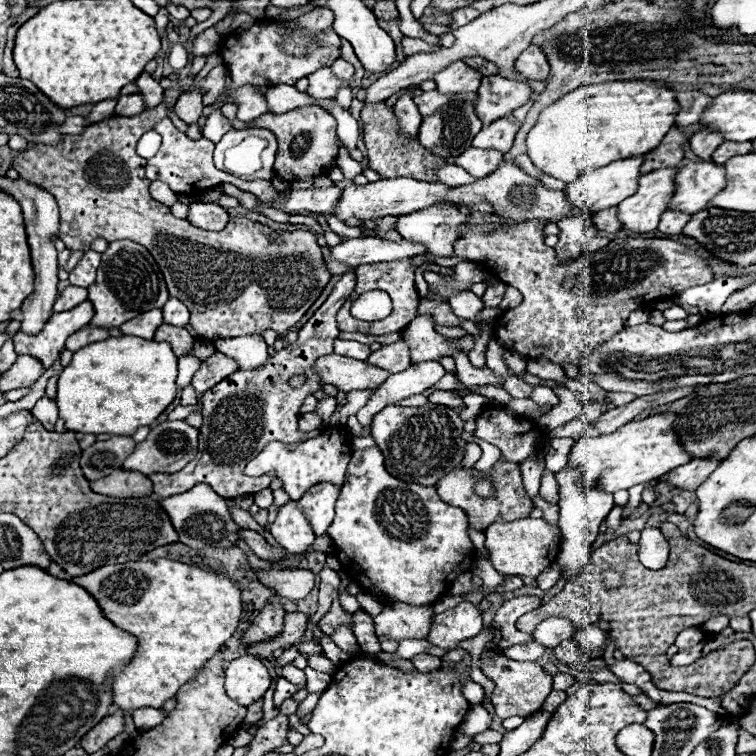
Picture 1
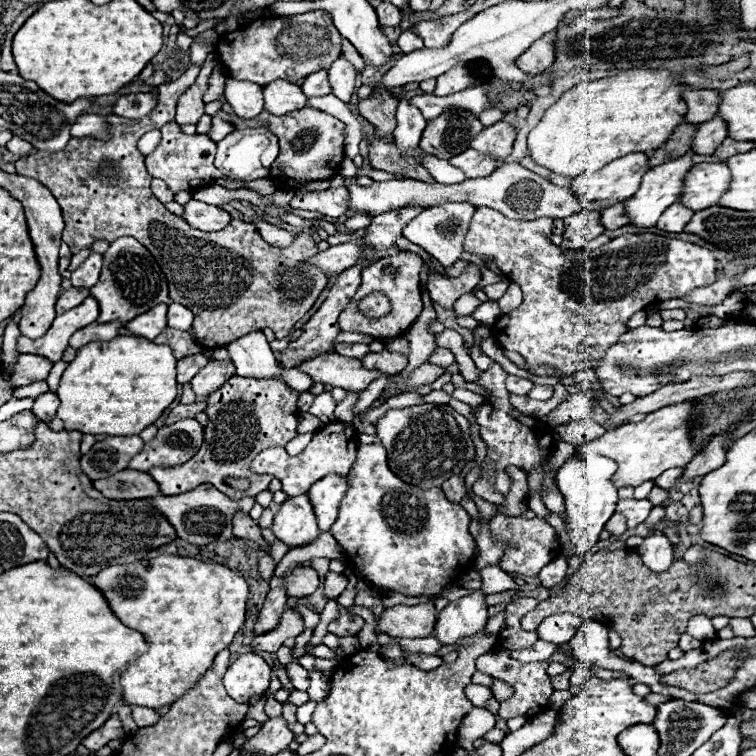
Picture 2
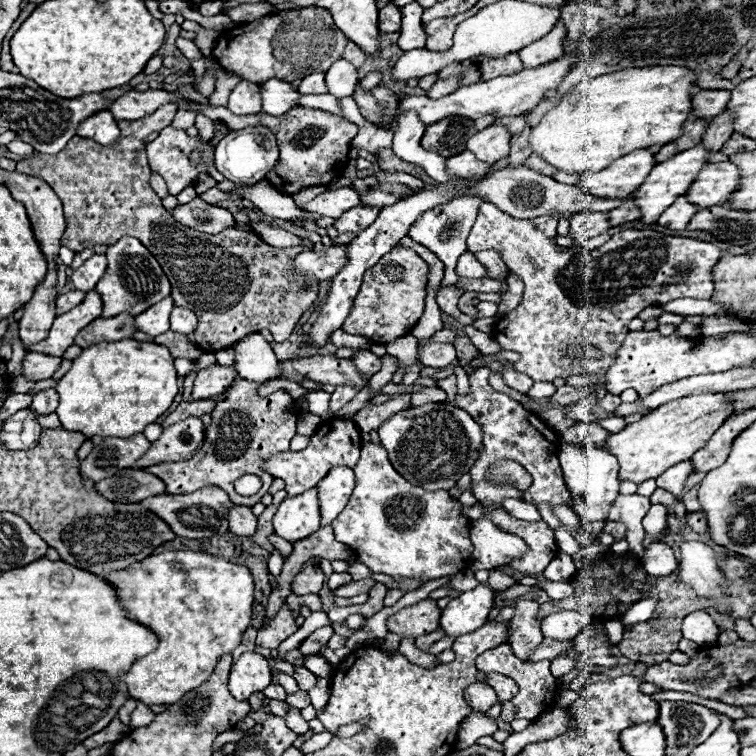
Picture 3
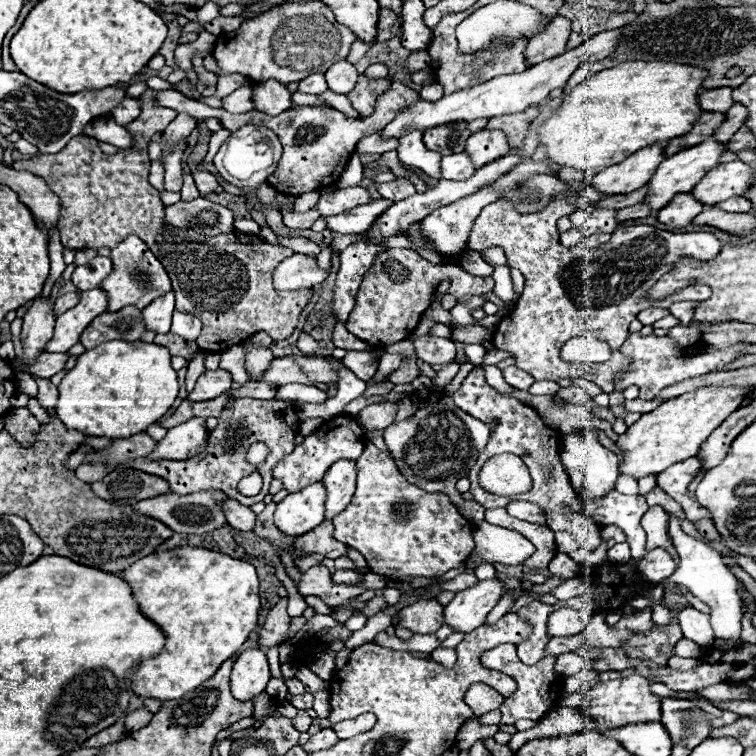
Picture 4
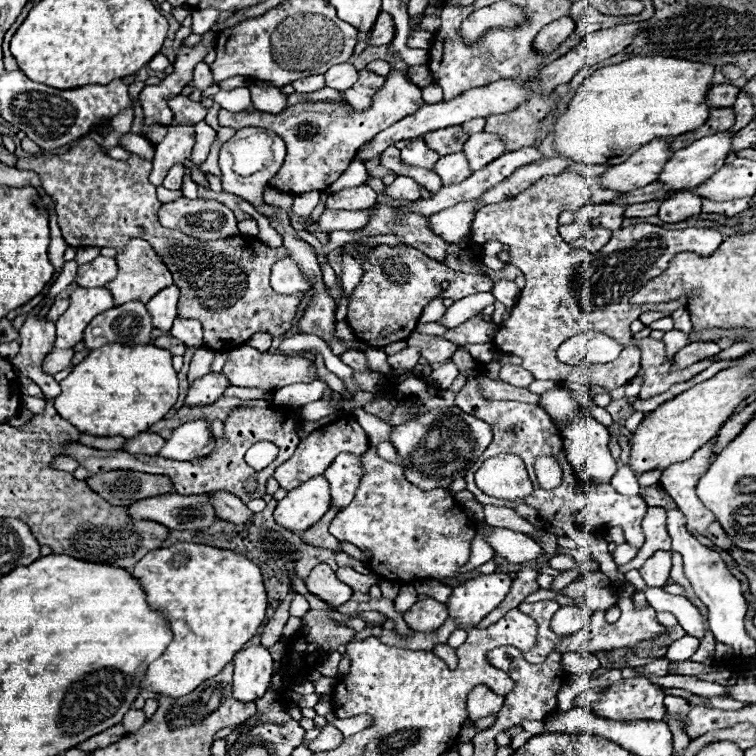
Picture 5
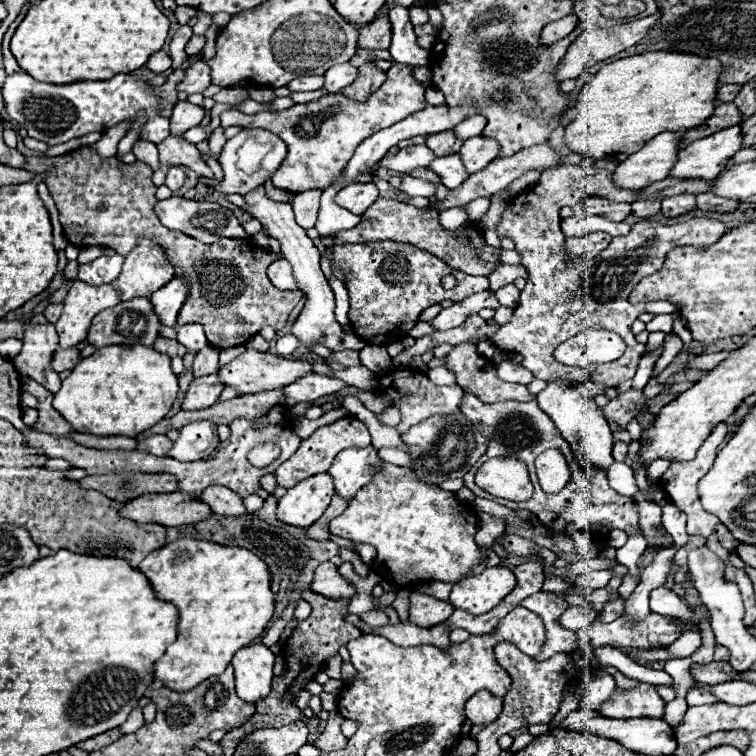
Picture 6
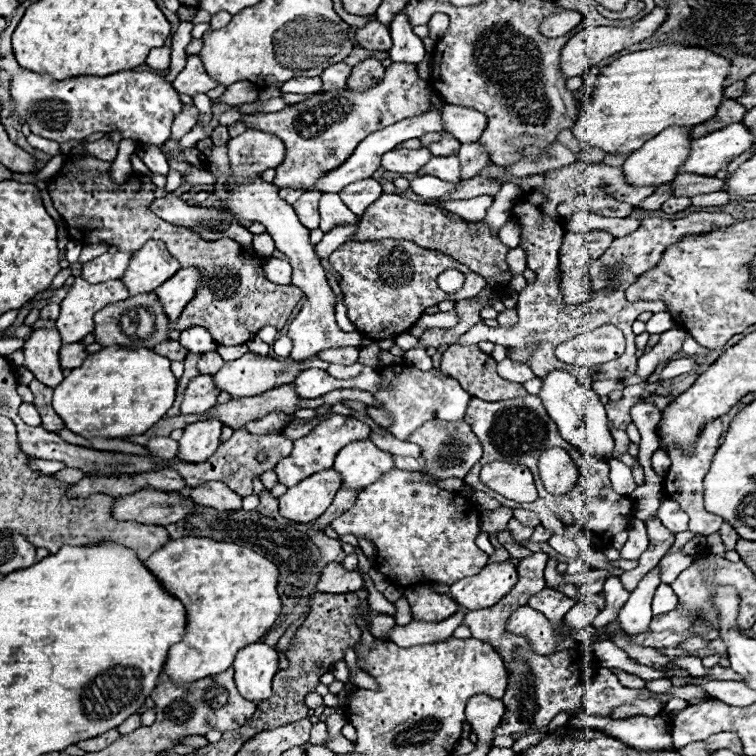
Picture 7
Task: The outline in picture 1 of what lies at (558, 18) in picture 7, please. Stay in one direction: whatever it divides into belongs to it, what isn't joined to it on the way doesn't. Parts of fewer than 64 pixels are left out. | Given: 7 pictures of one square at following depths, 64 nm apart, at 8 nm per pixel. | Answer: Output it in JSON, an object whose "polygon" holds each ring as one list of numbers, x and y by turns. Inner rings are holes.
{"polygon":[[530,46,526,48,518,60,516,60,516,70,522,72,524,78,528,80,546,80,550,72,550,64,546,60,546,54,542,52,540,46]]}

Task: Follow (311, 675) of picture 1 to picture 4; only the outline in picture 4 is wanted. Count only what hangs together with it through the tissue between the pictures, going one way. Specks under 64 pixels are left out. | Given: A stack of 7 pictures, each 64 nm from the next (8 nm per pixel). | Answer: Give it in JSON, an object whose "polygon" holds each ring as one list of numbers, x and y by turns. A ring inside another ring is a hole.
{"polygon":[[323,690,313,693,314,703,313,709,316,711,317,716,320,718,327,718,330,713,330,692]]}

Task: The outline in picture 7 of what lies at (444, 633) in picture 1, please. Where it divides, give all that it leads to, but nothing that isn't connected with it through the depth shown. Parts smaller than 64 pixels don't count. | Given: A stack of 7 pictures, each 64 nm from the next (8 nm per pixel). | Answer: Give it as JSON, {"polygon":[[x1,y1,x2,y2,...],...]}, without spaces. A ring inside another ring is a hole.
{"polygon":[[510,560,486,564,476,576,466,576,450,586,450,596,468,610,494,606,518,582,516,566]]}

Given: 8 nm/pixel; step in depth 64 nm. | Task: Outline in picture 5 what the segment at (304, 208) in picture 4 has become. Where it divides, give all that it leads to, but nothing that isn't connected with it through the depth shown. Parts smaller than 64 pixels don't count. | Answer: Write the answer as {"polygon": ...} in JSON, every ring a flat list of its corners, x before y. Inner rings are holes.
{"polygon":[[308,192,308,194,298,194,294,196,294,206,292,206,292,212,302,220,306,222,312,214,312,210,320,204,320,192]]}

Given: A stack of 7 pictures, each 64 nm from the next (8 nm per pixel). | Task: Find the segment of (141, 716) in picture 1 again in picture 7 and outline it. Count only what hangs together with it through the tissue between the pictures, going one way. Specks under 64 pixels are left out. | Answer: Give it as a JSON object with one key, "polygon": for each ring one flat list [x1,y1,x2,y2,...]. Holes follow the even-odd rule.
{"polygon":[[132,714,130,718,126,718,126,720,118,726,118,732,120,732,120,734,130,734,130,732,134,732,136,728,140,728,140,716,138,716,138,714]]}

